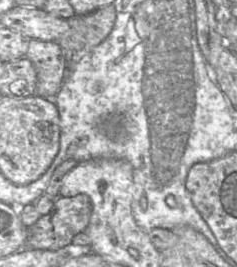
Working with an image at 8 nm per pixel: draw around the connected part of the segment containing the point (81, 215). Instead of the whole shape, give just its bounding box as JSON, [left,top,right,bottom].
[26,194,92,250]

